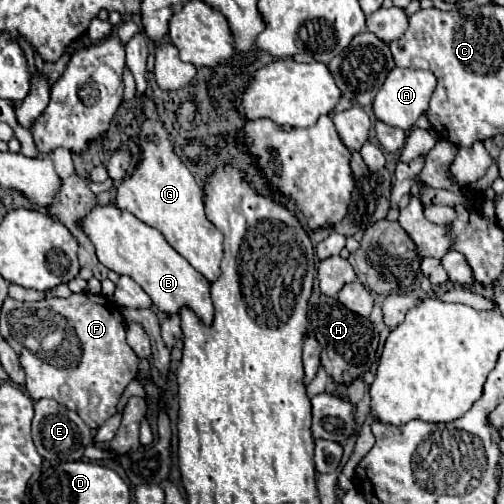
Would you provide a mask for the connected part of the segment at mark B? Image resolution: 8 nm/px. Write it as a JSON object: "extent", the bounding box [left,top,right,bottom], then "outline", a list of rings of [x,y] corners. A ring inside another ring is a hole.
{"extent":[83,205,213,325],"outline":[[[99,205],[93,209],[93,213],[83,219],[83,229],[91,237],[99,261],[107,269],[119,275],[129,275],[133,281],[137,281],[159,311],[179,315],[183,307],[191,307],[203,325],[213,323],[209,281],[197,269],[193,269],[191,263],[181,257],[157,229],[145,225],[135,215],[121,211],[115,205]]]}

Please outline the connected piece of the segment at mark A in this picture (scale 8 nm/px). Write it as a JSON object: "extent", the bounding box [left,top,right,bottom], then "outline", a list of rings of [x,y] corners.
{"extent":[373,67,437,131],"outline":[[[395,67],[389,73],[389,77],[385,79],[385,83],[379,89],[379,93],[375,95],[375,101],[373,101],[375,117],[379,121],[383,121],[385,125],[391,125],[391,127],[399,127],[403,131],[409,131],[415,125],[415,121],[419,119],[419,115],[423,115],[427,111],[431,93],[435,91],[435,83],[437,83],[437,79],[429,71]]]}

